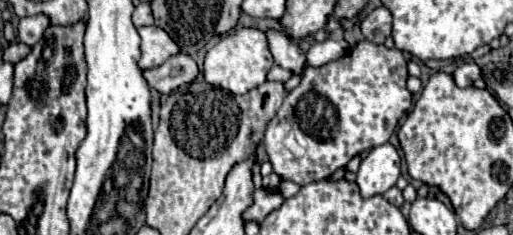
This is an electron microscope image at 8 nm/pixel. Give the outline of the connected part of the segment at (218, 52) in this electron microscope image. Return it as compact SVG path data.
M236 29L228 35L224 35L214 47L210 47L210 51L206 53L206 61L204 61L204 79L210 85L216 87L224 87L236 95L248 93L256 87L260 87L266 81L266 75L270 71L270 67L274 65L274 59L268 51L268 43L266 43L266 35L264 31L258 29Z

